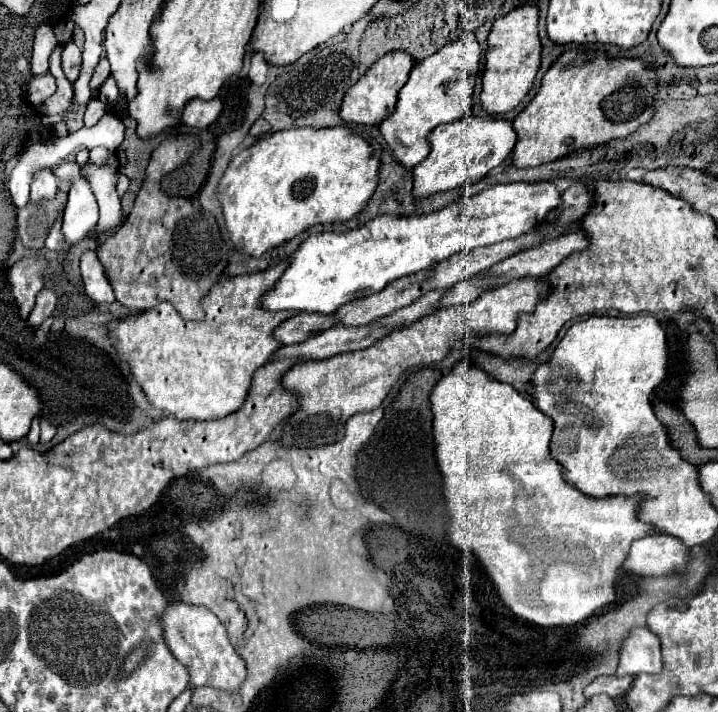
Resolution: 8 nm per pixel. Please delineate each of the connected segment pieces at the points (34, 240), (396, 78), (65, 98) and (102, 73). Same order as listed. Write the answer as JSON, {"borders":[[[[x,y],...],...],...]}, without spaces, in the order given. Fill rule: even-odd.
{"borders":[[[[59,180],[57,194],[51,200],[29,202],[25,208],[19,208],[17,230],[25,248],[35,252],[45,246],[45,238],[49,230],[53,228],[55,220],[61,216],[65,208],[69,188],[71,188],[69,180]]],[[[403,50],[389,52],[383,58],[379,58],[367,70],[367,74],[363,78],[359,78],[359,82],[355,86],[351,86],[351,90],[347,90],[339,116],[351,124],[373,124],[373,126],[381,124],[391,114],[391,110],[397,102],[397,92],[405,86],[413,66],[415,66],[413,58]]],[[[59,46],[51,56],[51,74],[57,80],[57,92],[45,100],[47,114],[61,114],[61,112],[69,110],[69,106],[71,106],[73,90],[71,90],[71,82],[65,78],[63,70],[61,70],[61,50],[63,50],[63,46]]],[[[101,58],[99,64],[97,64],[97,68],[95,68],[95,74],[93,74],[93,78],[91,78],[91,90],[97,90],[97,88],[107,80],[109,74],[111,74],[111,70],[109,70],[109,60],[107,60],[107,58]]]]}

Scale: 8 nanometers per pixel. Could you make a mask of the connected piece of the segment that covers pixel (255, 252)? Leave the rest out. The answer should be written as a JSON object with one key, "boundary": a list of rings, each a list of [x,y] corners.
{"boundary":[[[347,126],[333,128],[293,128],[273,132],[239,152],[227,166],[219,182],[219,202],[233,244],[241,244],[241,254],[259,258],[271,248],[285,244],[315,224],[345,222],[367,206],[379,182],[381,148],[373,148],[361,134]]]}

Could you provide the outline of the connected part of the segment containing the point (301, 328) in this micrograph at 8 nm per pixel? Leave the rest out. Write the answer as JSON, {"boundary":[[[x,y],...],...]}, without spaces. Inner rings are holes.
{"boundary":[[[297,314],[275,330],[275,338],[283,344],[299,344],[323,330],[329,330],[335,324],[337,320],[333,314]]]}

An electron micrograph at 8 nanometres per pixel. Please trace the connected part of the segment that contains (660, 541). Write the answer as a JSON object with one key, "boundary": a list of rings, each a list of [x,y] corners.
{"boundary":[[[649,534],[635,540],[623,570],[635,576],[667,576],[687,566],[689,550],[669,534]]]}

